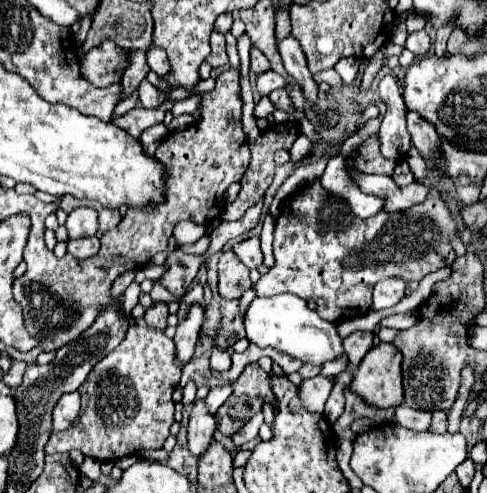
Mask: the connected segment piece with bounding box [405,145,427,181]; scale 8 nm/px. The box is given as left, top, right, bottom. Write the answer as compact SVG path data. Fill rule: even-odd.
M411 145L411 147L409 147L409 151L407 151L405 159L407 159L407 163L409 163L409 167L411 167L411 171L413 171L415 179L417 179L417 181L423 181L423 177L427 175L427 165L425 165L423 157L419 155L419 151L415 149L415 145Z

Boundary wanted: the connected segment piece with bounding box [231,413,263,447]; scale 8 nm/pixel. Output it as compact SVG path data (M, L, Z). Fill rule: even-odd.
M259 413L259 415L255 415L253 419L249 419L237 433L233 433L233 435L231 435L231 441L233 441L237 447L241 447L241 445L253 441L253 439L257 437L261 425L263 425L263 415Z

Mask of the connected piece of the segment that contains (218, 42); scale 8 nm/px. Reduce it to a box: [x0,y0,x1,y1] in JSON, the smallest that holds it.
[207,31,227,67]

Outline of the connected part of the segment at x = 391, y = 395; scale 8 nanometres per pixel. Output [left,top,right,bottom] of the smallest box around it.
[351,343,403,409]

